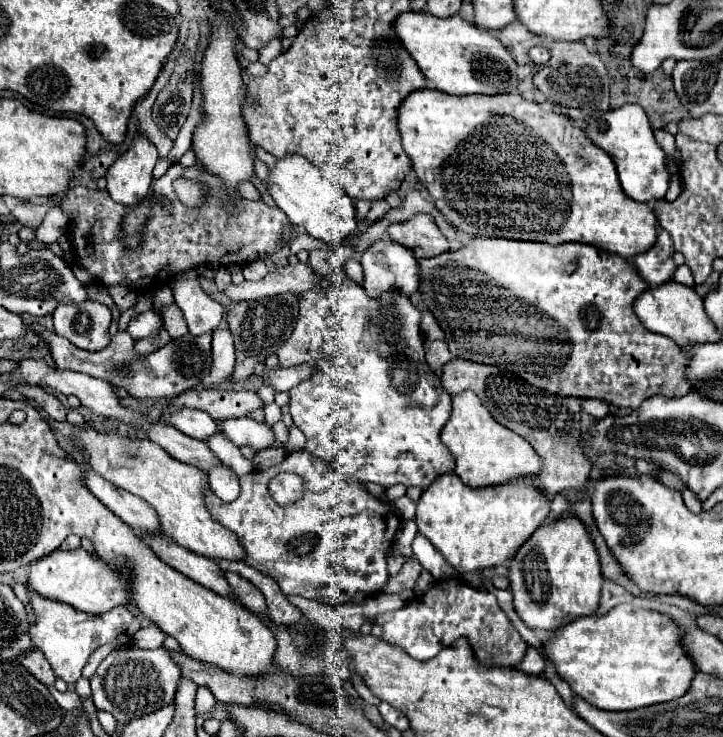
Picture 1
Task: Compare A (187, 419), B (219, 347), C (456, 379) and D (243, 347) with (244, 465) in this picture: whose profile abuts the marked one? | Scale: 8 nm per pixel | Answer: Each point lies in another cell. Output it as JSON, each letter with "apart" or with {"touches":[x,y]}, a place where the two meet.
{"A":{"touches":[211,435]},"B":"apart","C":"apart","D":"apart"}

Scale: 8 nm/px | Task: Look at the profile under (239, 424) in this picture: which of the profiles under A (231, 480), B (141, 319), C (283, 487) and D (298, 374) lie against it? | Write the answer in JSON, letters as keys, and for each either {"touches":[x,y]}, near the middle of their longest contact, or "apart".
{"A":"apart","B":"apart","C":"apart","D":"apart"}

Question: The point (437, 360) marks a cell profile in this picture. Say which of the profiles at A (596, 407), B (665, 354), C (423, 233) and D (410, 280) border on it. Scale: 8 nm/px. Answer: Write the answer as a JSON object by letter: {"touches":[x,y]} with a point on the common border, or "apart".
{"A":"apart","B":{"touches":[448,347]},"C":"apart","D":"apart"}

